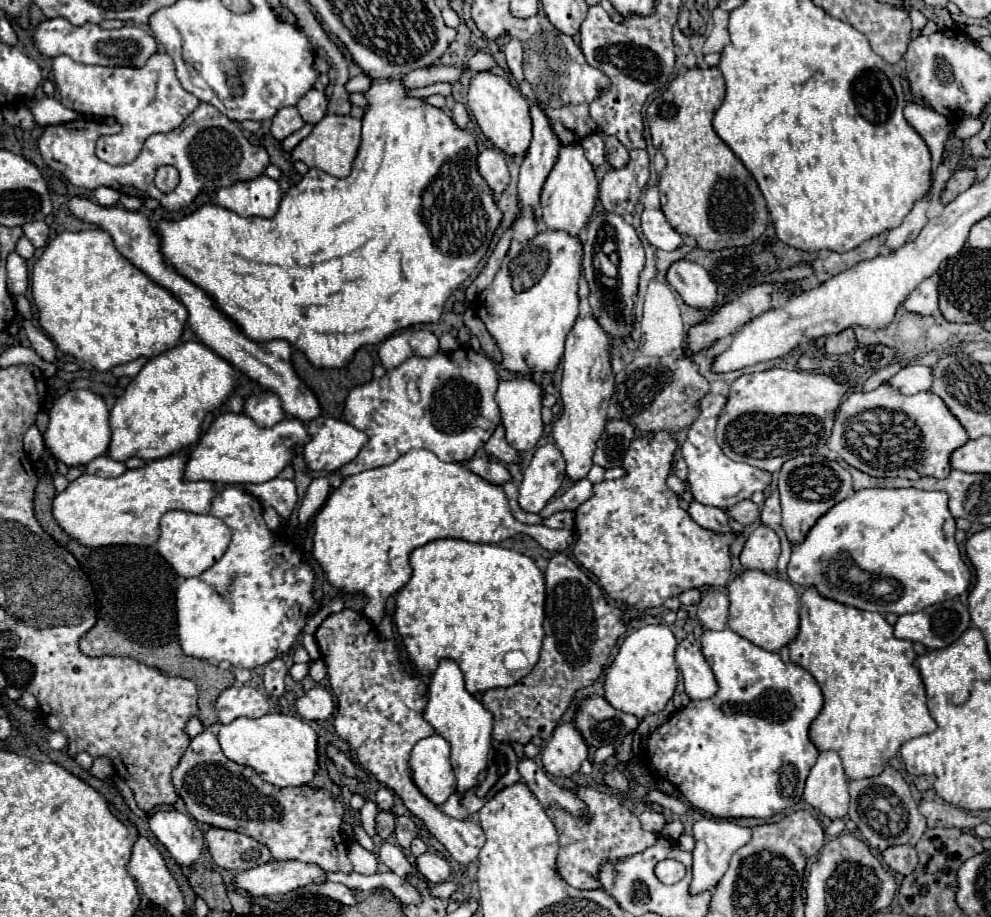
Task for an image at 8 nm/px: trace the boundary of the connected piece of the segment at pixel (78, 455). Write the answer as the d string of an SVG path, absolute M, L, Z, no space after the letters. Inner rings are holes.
M71 389L59 399L55 399L49 411L49 423L43 433L45 447L65 463L67 467L87 465L99 455L107 453L109 447L109 409L97 393L89 389Z

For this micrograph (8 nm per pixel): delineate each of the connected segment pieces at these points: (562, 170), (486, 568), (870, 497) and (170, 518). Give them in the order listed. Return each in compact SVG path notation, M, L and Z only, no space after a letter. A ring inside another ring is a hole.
M579 143L577 147L561 147L559 161L551 169L541 191L541 211L543 211L545 225L555 231L567 231L569 235L581 235L581 231L585 229L593 213L597 187L599 181L595 177L591 163L585 159L583 147Z
M437 539L409 555L413 575L395 599L393 621L411 665L433 675L443 659L451 659L465 675L465 689L475 695L493 687L509 687L525 677L539 659L543 643L545 579L531 557L493 543Z
M859 489L851 497L833 505L809 529L801 543L793 543L787 575L799 587L813 587L825 599L875 613L915 613L929 605L943 603L945 597L957 597L967 591L971 571L963 563L955 543L955 519L947 507L949 497L943 491L909 489ZM851 561L861 569L861 579L851 581Z
M167 511L161 517L161 537L157 541L159 555L181 577L199 577L227 551L231 541L231 529L213 515L197 515L187 511Z

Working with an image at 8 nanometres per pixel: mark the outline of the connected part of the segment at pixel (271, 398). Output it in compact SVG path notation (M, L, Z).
M271 391L247 397L243 405L243 413L249 415L259 427L273 427L273 423L279 423L285 417L281 409L281 401Z

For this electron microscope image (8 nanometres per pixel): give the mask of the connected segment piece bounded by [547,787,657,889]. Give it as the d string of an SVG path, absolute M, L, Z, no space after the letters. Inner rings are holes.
M577 787L575 793L587 803L591 813L591 823L585 823L567 811L549 807L547 815L555 823L555 829L559 833L559 855L557 855L557 871L559 875L577 889L599 889L601 883L597 883L597 867L605 859L621 859L625 855L635 855L637 851L645 851L645 847L651 847L657 839L655 833L645 831L637 819L635 813L631 813L617 795L601 793L589 787Z

